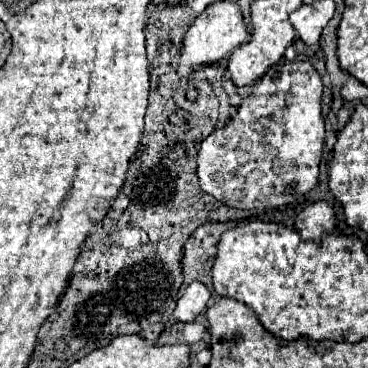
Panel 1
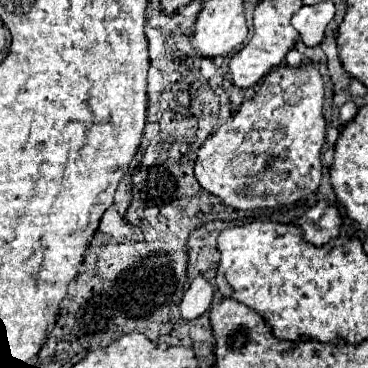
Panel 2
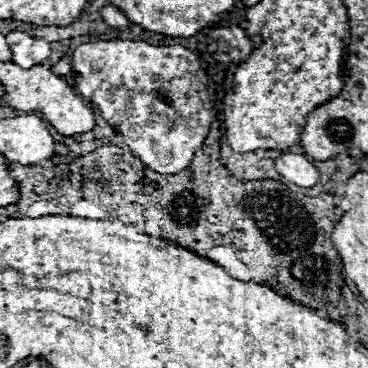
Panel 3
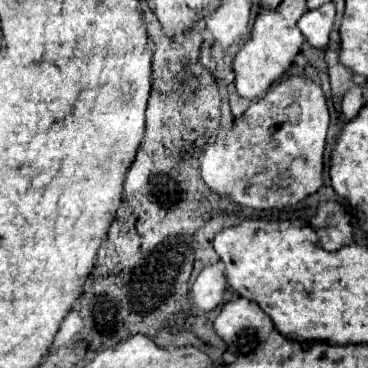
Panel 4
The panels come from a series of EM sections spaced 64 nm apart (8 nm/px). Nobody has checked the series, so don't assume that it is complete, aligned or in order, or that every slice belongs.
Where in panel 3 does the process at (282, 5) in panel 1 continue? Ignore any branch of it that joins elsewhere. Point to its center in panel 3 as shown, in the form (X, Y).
(40, 89)

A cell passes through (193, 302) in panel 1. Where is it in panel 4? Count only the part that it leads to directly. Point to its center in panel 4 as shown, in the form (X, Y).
(210, 289)

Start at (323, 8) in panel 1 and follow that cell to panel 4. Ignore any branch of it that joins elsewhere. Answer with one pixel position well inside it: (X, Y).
(317, 26)

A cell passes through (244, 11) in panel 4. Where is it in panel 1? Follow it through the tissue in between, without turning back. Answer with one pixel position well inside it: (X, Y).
(220, 29)

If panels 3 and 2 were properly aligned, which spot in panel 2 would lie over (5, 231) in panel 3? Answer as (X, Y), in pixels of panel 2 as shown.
(132, 6)

